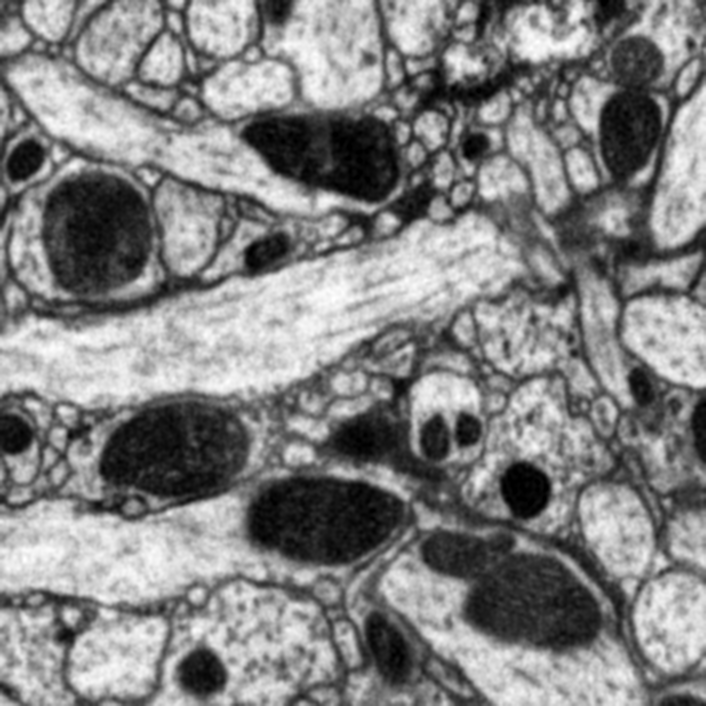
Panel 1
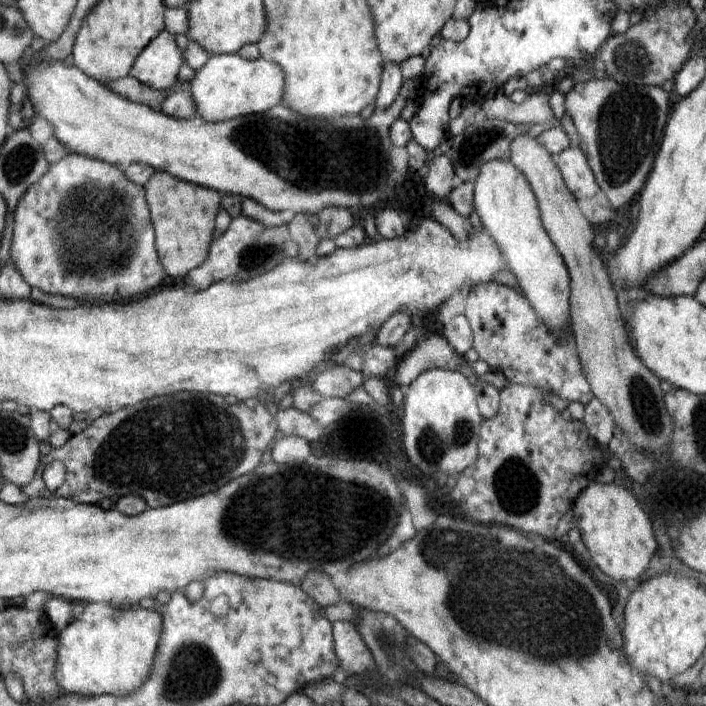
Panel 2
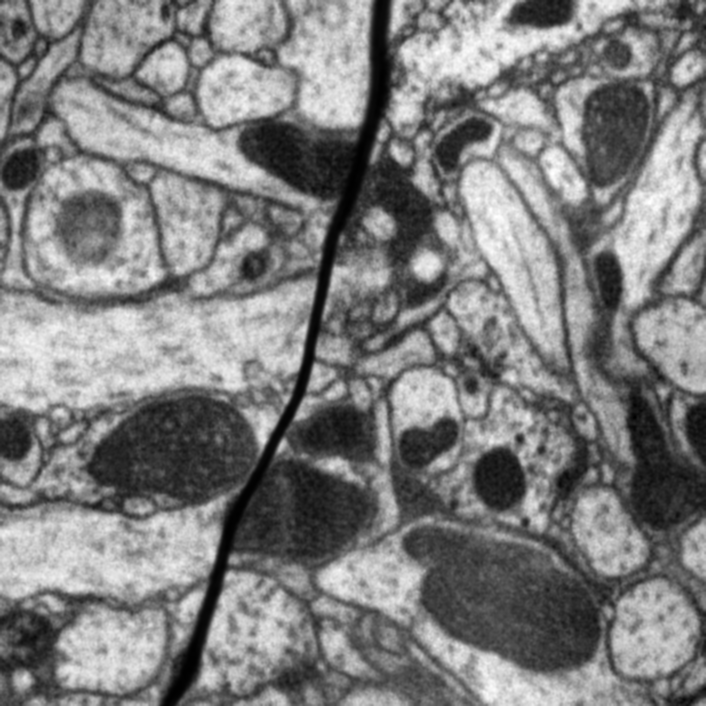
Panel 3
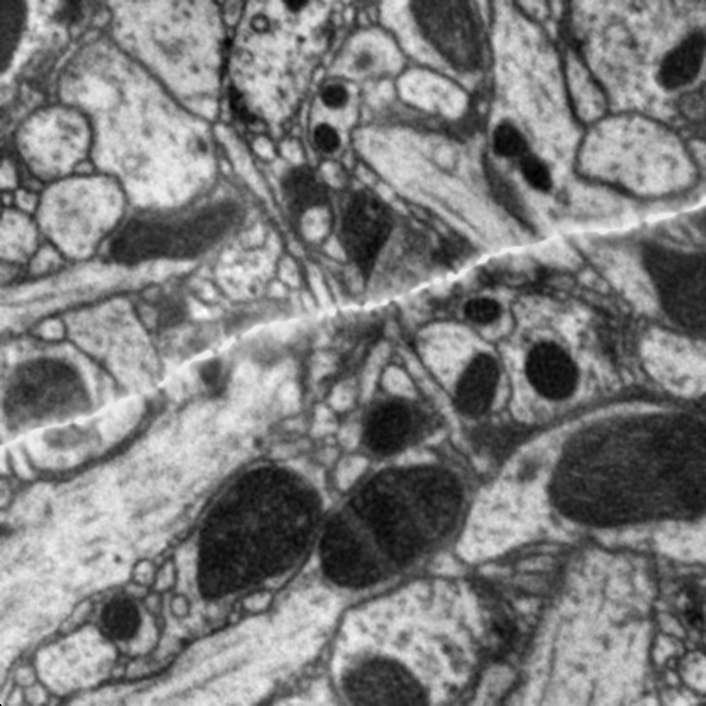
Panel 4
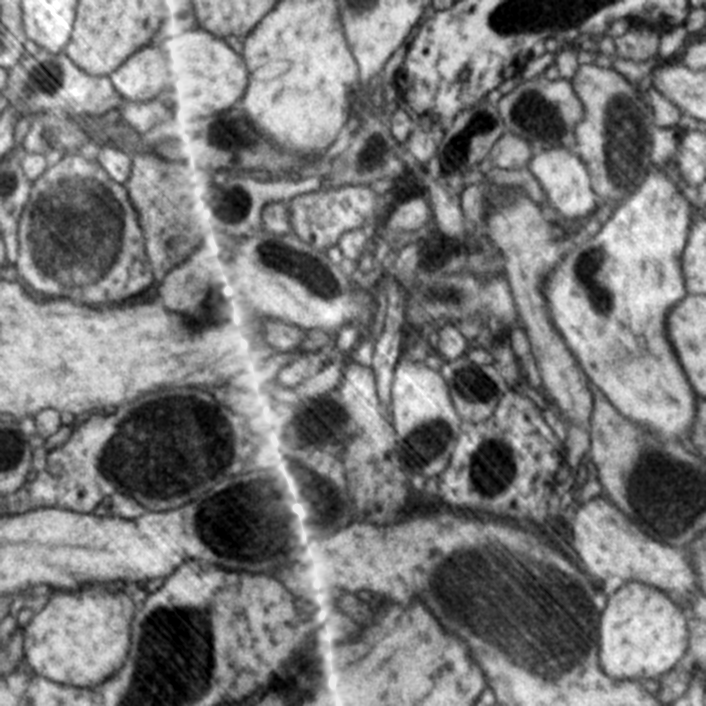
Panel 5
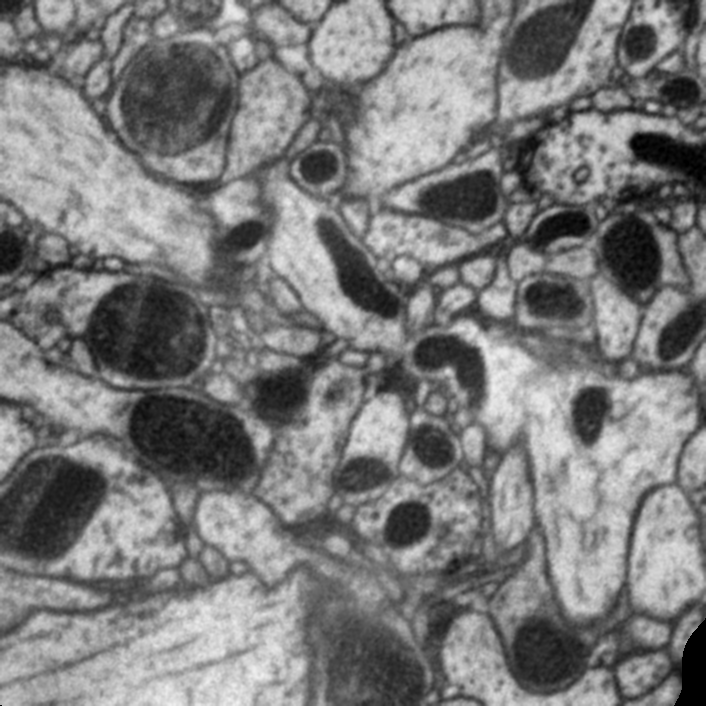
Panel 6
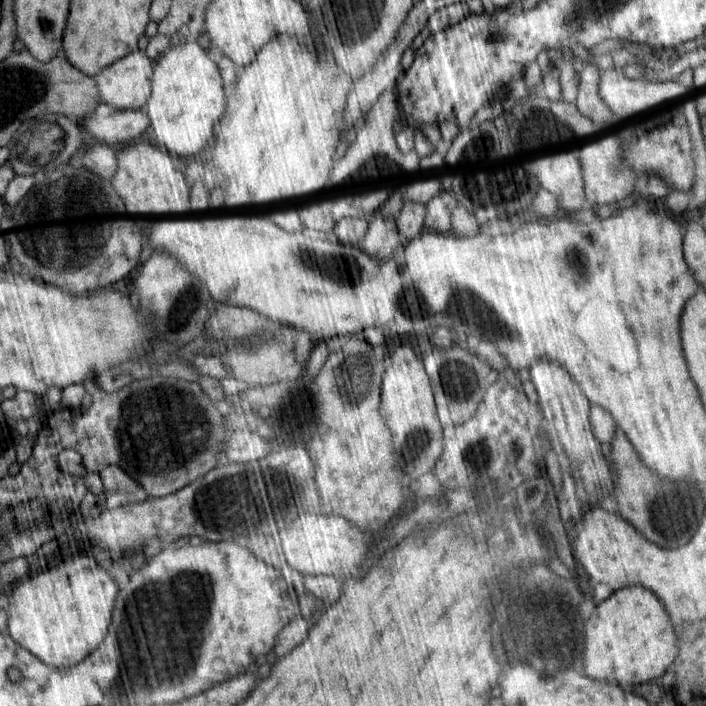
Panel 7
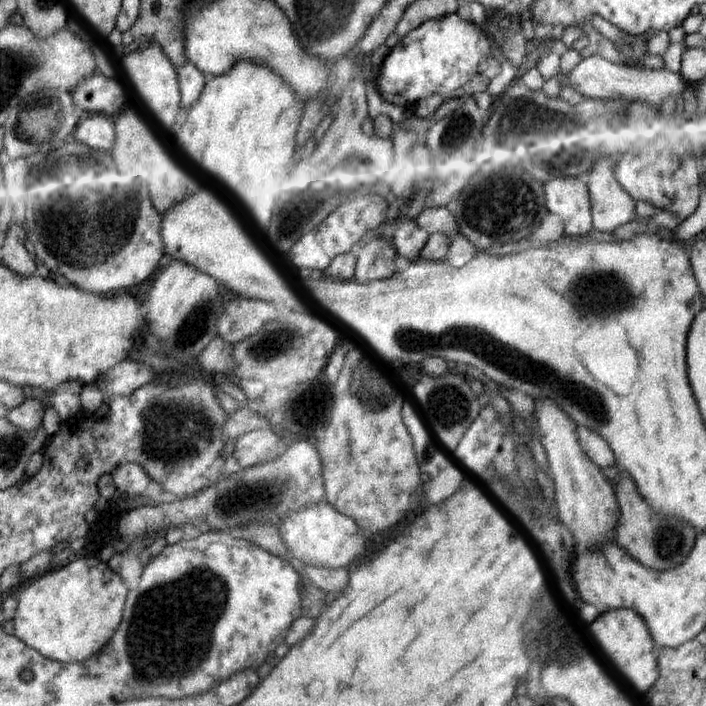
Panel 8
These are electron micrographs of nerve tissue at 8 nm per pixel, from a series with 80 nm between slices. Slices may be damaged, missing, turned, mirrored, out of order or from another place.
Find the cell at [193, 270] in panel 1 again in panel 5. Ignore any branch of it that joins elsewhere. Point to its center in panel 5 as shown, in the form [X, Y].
[166, 194]

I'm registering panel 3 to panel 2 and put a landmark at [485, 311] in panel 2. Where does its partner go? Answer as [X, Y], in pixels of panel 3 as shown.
[475, 308]

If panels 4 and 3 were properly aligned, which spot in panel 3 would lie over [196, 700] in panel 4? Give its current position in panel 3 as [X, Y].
[27, 551]

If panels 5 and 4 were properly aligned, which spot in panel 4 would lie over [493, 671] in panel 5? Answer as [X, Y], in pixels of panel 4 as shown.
[660, 540]

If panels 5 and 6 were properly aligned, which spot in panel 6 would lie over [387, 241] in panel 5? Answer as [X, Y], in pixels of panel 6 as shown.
[436, 281]

